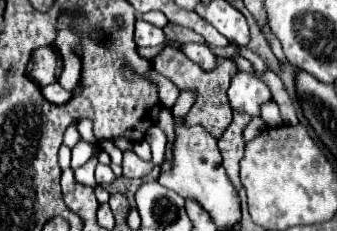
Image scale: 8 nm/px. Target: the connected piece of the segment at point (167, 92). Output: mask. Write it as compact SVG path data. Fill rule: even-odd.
M152 71L152 79L154 79L154 83L158 85L158 95L160 95L162 105L164 105L166 109L172 109L172 105L176 103L178 95L180 95L178 87L176 87L170 79L166 79L166 77L158 77L154 71Z

